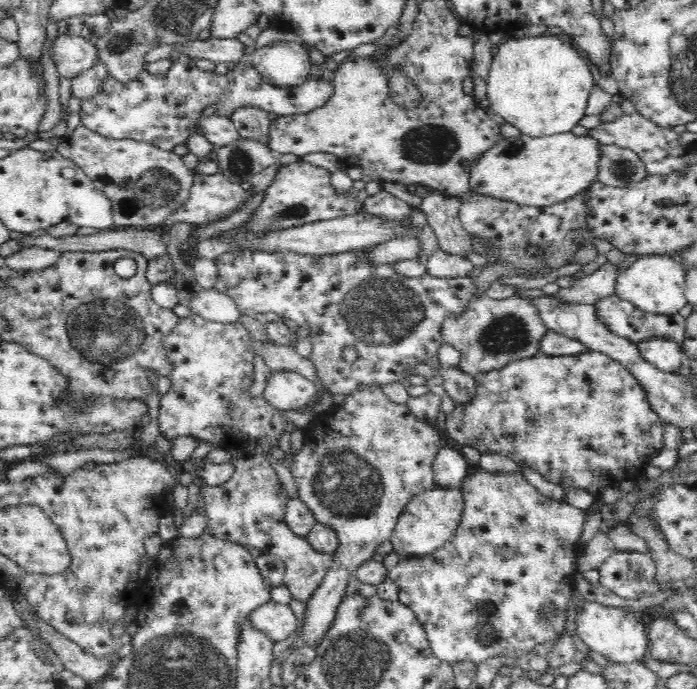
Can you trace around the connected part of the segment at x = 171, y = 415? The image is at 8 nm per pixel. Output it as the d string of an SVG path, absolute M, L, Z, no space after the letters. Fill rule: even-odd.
M191 312L187 317L181 318L179 322L176 323L176 326L172 326L169 328L168 331L165 331L164 334L160 336L160 344L158 345L160 345L161 356L164 357L164 360L168 361L168 366L171 366L168 368L168 374L166 374L166 376L170 378L170 388L168 392L166 392L160 397L160 401L159 401L160 415L158 416L158 418L159 418L160 432L162 433L162 435L165 435L166 437L170 439L174 439L175 437L179 437L179 436L190 436L192 438L201 440L201 442L208 442L208 444L212 444L212 446L214 446L215 448L220 448L224 450L225 454L229 455L229 460L228 460L229 465L233 466L232 477L227 482L221 483L219 486L208 486L210 490L206 490L206 496L200 496L200 500L198 500L198 508L196 508L196 510L210 510L210 512L200 512L201 517L205 518L205 522L204 522L205 532L210 534L211 537L220 539L222 541L230 541L230 542L245 546L247 548L250 548L250 547L259 548L262 553L273 554L273 555L276 555L278 558L281 558L284 561L284 564L286 565L286 573L283 579L283 586L289 589L290 599L300 600L300 602L304 602L304 604L306 604L306 608L305 608L306 610L308 601L312 598L312 595L315 593L315 591L322 585L323 579L325 578L326 574L328 574L328 572L330 572L332 570L332 567L334 566L335 552L324 552L323 550L316 550L315 547L311 545L307 537L294 534L294 532L292 532L292 529L288 526L288 523L286 523L285 514L286 514L286 510L288 510L288 502L290 502L291 499L290 499L290 496L287 496L286 492L284 491L284 484L280 482L280 476L278 476L278 472L276 472L276 470L272 468L272 464L268 462L268 460L270 460L268 456L270 456L270 454L272 455L272 450L274 450L274 448L280 447L280 440L282 440L282 438L284 438L286 434L294 434L294 432L296 432L300 428L298 427L298 424L296 424L296 422L291 422L290 420L286 420L286 416L284 416L284 414L280 412L279 407L274 406L271 402L268 402L267 398L264 398L263 396L252 396L252 390L250 390L250 386L252 386L252 382L254 382L254 365L252 364L252 360L254 360L255 351L257 347L259 346L258 342L252 339L252 336L250 336L250 332L244 327L244 325L242 325L242 323L240 323L240 321L214 322L212 319L206 319L203 316L200 316L199 314Z

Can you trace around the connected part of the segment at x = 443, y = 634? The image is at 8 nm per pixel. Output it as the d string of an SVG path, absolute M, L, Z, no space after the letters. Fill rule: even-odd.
M480 469L475 474L467 476L462 483L462 488L464 488L463 493L466 504L463 518L452 538L433 554L418 554L412 557L401 556L401 559L392 566L393 568L387 570L387 579L398 586L399 601L403 602L419 618L427 632L433 653L438 658L442 658L447 665L456 662L456 660L466 660L466 658L476 663L488 658L488 656L502 656L502 654L524 656L532 646L557 639L565 630L566 612L568 612L568 605L570 604L570 598L572 598L571 590L574 588L577 570L576 562L574 562L576 542L578 542L577 538L580 538L588 514L584 509L569 506L563 499L554 499L542 494L536 487L525 480L523 474L493 475ZM548 600L556 605L558 614L551 621L544 621L544 619L538 617L538 610Z

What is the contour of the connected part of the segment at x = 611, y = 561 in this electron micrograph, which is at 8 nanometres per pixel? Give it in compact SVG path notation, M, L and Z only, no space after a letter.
M617 550L598 570L599 583L620 598L636 600L655 590L657 569L650 554Z

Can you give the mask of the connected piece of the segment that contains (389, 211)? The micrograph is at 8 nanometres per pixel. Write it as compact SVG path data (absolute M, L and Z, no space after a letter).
M382 188L365 200L362 209L379 219L400 222L409 216L411 206Z

